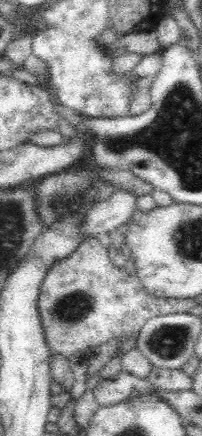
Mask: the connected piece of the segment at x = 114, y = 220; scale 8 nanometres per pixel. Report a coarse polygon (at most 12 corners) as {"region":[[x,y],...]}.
{"region":[[118,190],[91,205],[83,241],[109,234],[131,219],[136,198]]}

